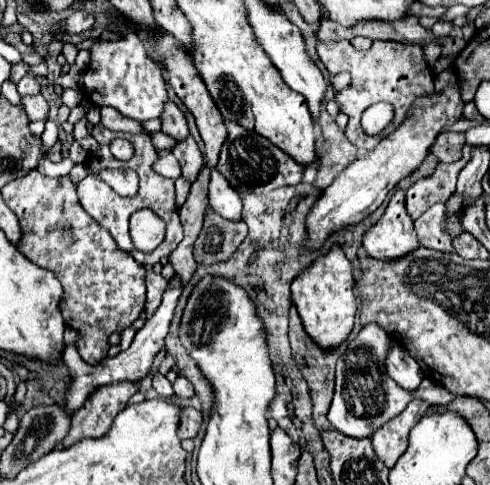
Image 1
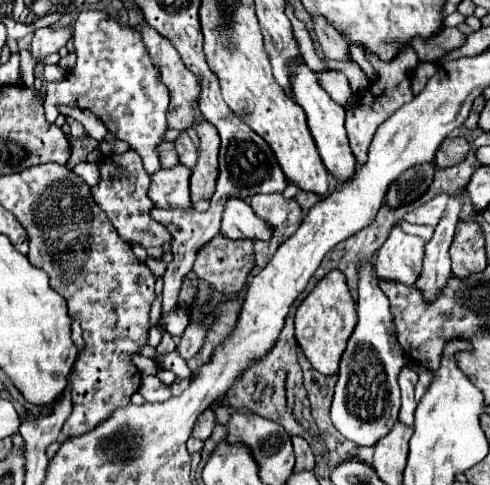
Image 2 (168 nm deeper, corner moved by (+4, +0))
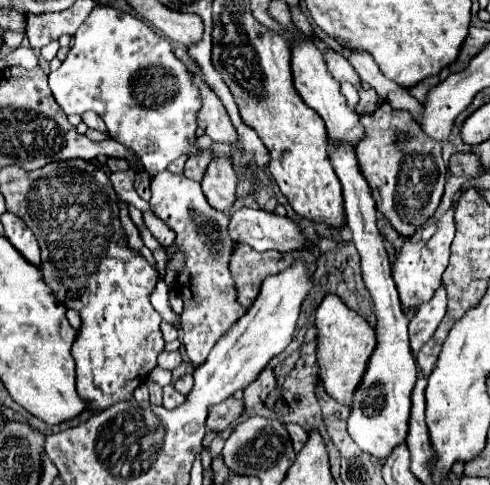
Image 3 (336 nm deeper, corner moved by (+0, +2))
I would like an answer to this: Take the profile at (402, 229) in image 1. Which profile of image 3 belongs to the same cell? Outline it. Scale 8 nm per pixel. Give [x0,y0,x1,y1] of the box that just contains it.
[392,209,454,313]

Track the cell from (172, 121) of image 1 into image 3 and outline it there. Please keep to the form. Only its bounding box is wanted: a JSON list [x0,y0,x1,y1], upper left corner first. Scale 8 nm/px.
[184,149,210,181]

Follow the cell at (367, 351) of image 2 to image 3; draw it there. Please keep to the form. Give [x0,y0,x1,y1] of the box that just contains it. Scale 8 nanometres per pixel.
[328,141,418,461]

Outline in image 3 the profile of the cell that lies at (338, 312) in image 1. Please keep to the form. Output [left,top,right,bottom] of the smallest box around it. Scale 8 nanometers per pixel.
[316,295,376,407]

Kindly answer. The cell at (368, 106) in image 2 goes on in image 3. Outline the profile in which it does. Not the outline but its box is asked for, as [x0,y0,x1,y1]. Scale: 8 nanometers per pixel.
[356,103,446,239]

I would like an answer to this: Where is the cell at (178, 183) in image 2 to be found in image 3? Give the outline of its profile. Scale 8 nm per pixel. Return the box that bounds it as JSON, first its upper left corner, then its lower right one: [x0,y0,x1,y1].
[150,171,246,365]

